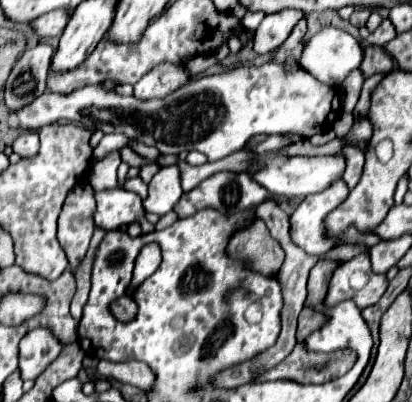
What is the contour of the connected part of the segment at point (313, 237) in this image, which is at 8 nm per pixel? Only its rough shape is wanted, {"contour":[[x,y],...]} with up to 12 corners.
{"contour":[[343,180],[307,196],[291,214],[291,238],[307,254],[335,246],[323,220],[349,194]]}

